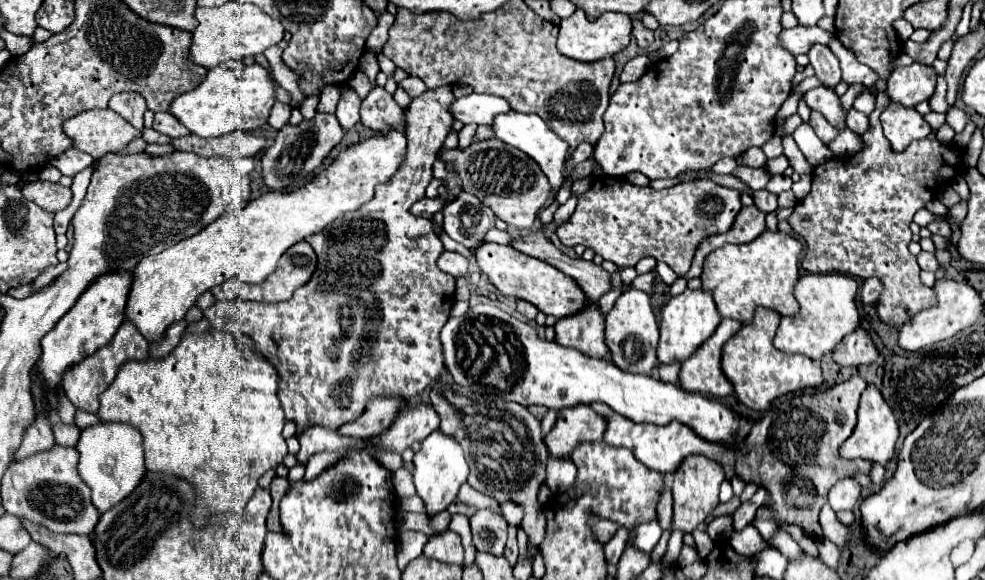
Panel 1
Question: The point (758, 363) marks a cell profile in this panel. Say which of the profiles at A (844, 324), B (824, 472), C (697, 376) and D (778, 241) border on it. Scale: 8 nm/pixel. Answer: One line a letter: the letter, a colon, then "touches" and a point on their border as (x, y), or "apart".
A: touches (789, 353)
B: touches (773, 402)
C: touches (720, 360)
D: touches (764, 308)

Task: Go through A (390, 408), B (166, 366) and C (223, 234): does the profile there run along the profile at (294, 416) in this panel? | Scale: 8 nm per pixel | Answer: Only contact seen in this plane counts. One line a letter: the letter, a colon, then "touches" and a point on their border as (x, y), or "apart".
A: touches (349, 422)
B: touches (276, 380)
C: touches (373, 194)

